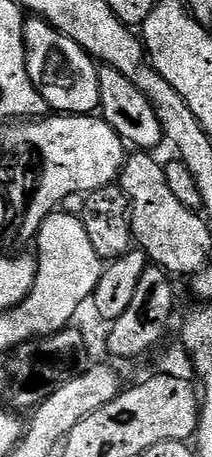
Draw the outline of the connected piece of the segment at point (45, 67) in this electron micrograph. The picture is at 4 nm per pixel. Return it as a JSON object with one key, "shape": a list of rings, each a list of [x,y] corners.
{"shape":[[[32,18],[26,24],[25,35],[27,40],[27,72],[33,81],[35,91],[47,103],[52,112],[65,115],[90,115],[99,106],[98,73],[99,67],[96,60],[88,55],[87,50],[77,41],[73,41],[65,33],[61,33],[52,23],[44,19]]]}

